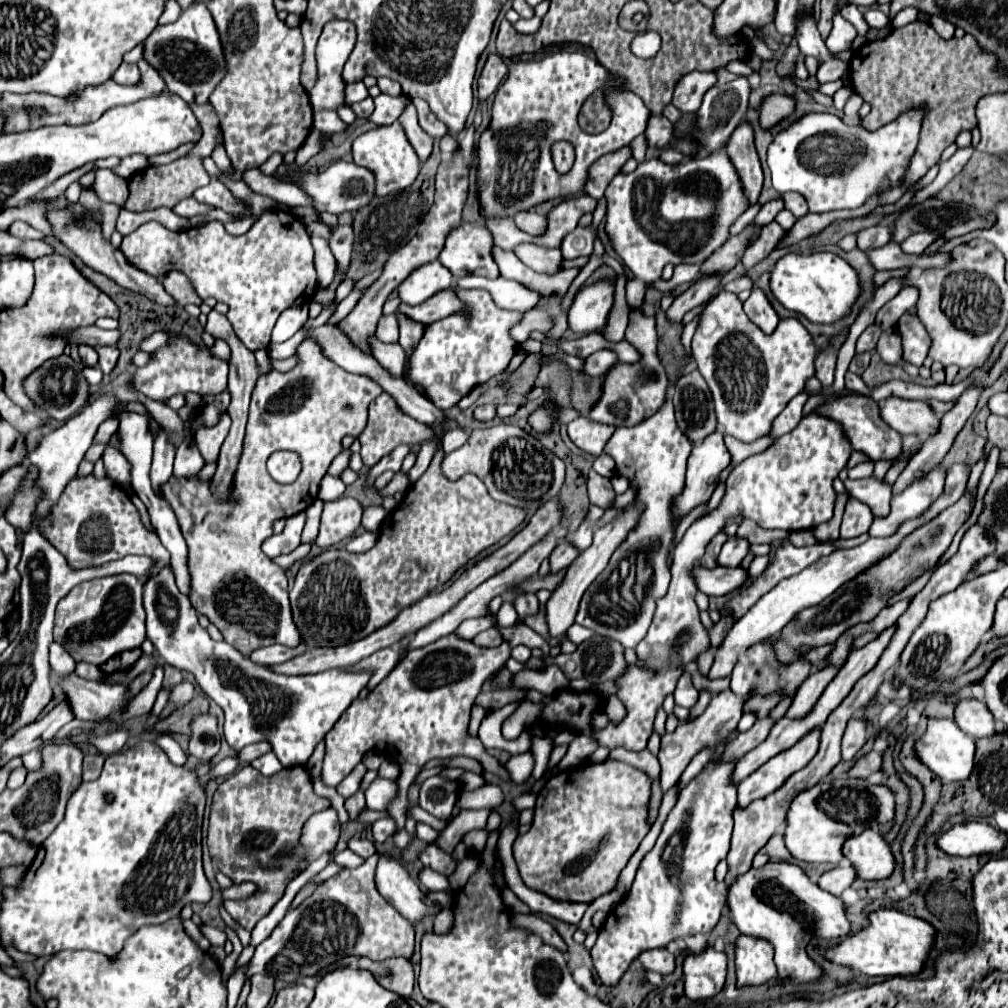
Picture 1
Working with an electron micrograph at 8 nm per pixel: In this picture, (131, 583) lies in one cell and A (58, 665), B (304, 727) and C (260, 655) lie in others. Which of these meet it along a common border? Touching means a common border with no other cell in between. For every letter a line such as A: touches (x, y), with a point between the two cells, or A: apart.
A: touches (65, 649)
B: touches (144, 610)
C: apart

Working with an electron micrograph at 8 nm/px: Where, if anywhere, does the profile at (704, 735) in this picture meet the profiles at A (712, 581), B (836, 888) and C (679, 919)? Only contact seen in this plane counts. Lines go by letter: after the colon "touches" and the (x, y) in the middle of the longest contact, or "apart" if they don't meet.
A: apart
B: apart
C: touches (719, 741)

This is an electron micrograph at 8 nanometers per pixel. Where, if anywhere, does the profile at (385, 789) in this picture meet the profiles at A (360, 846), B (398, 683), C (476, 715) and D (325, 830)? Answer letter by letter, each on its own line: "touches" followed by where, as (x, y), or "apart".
A: apart
B: touches (392, 797)
C: apart
D: apart

